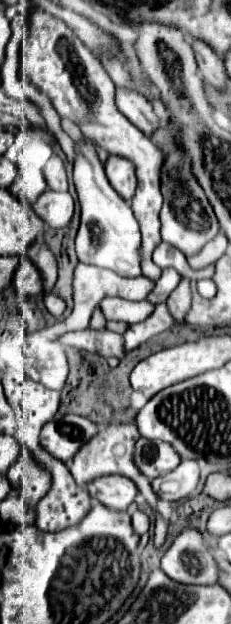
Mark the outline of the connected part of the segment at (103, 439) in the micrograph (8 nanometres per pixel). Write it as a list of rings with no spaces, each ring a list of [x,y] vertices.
[[[110,422],[108,426],[100,428],[96,438],[92,438],[92,442],[86,442],[86,446],[82,446],[76,456],[72,458],[72,466],[70,466],[70,472],[74,476],[74,480],[86,488],[86,484],[94,478],[100,478],[100,476],[106,476],[106,474],[120,474],[120,476],[126,476],[130,478],[138,490],[144,494],[146,498],[146,492],[152,492],[152,486],[150,486],[150,480],[144,478],[144,474],[140,474],[140,470],[134,466],[134,460],[132,460],[132,454],[134,454],[134,444],[136,440],[140,438],[140,432],[136,428],[134,422],[128,422],[128,424],[120,424],[120,422]]]

